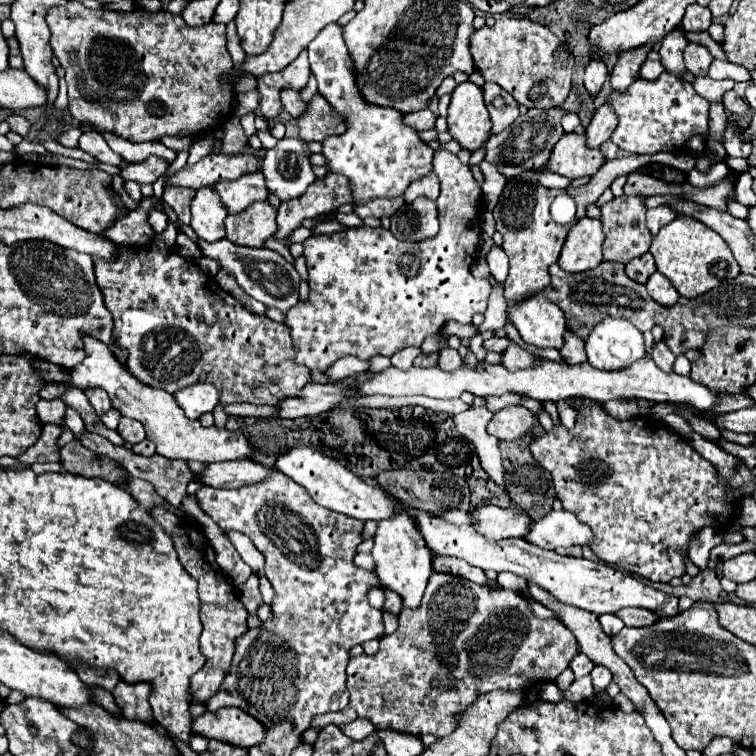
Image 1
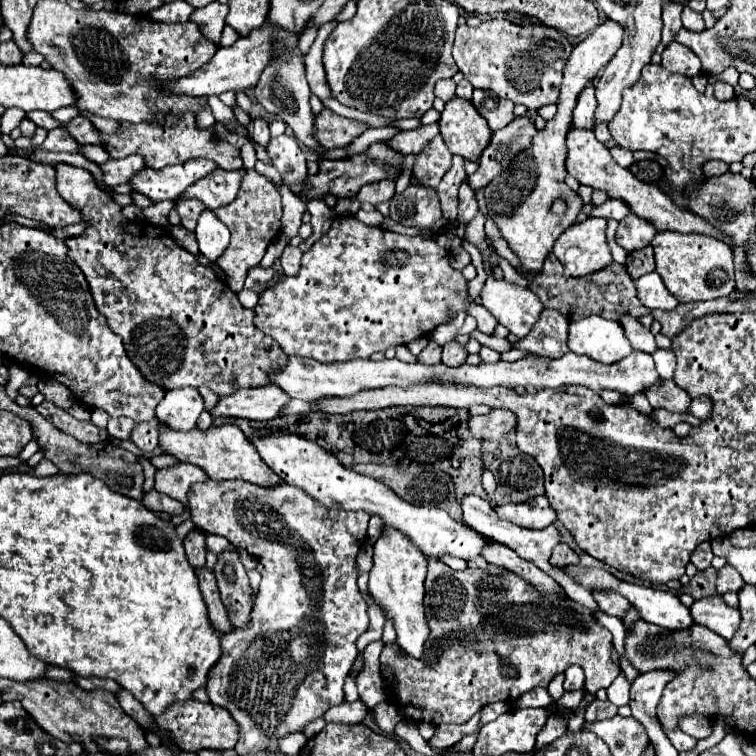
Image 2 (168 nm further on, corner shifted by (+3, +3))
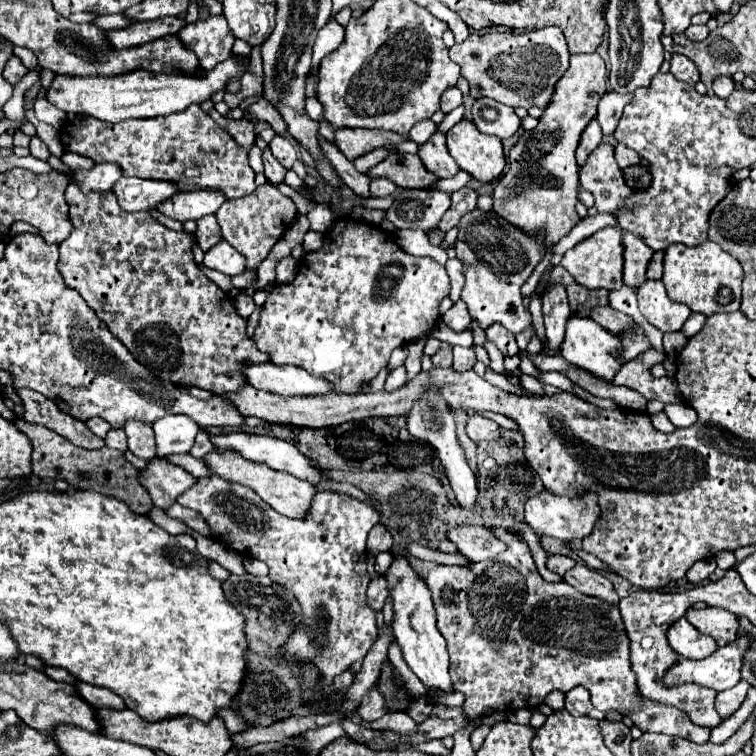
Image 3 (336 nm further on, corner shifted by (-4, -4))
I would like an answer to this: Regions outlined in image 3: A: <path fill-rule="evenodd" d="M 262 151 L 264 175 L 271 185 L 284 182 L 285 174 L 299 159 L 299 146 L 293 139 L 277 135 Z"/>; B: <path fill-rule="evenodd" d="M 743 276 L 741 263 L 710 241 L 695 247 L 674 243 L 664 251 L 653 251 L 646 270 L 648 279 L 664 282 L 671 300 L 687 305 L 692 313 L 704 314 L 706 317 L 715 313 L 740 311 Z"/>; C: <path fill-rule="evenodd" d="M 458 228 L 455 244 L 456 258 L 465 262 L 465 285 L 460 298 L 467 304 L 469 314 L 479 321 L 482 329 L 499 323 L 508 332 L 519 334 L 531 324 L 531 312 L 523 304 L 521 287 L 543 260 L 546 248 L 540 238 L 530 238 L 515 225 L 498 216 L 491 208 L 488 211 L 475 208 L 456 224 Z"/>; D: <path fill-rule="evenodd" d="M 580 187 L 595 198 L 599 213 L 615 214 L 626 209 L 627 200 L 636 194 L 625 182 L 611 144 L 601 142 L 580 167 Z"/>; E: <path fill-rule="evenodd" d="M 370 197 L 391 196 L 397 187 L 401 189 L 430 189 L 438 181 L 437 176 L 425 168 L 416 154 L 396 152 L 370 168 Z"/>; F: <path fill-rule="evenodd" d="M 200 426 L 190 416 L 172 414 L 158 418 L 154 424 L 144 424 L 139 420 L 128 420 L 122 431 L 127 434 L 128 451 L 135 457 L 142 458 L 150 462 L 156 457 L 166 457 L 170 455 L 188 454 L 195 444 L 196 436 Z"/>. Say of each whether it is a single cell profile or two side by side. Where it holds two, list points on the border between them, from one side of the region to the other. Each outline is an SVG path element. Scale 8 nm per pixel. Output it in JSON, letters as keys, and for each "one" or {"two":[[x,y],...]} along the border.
{"A":{"two":[[269,145],[272,155],[287,170]]},"B":{"two":[[664,250],[662,265],[660,279]]},"C":"one","D":"one","E":{"two":[[369,180],[376,177],[386,177],[397,186]]},"F":{"two":[[152,425],[151,430],[155,438],[156,456]]}}

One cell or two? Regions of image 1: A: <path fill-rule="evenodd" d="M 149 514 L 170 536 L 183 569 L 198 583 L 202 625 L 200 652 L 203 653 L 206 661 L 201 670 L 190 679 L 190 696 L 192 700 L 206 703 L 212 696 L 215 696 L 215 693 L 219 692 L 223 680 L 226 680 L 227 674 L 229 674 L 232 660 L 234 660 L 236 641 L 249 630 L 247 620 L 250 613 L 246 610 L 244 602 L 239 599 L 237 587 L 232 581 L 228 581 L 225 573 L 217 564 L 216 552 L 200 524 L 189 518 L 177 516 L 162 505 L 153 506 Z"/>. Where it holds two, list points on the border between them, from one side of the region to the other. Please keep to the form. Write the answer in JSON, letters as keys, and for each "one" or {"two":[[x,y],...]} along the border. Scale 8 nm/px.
{"A":"one"}

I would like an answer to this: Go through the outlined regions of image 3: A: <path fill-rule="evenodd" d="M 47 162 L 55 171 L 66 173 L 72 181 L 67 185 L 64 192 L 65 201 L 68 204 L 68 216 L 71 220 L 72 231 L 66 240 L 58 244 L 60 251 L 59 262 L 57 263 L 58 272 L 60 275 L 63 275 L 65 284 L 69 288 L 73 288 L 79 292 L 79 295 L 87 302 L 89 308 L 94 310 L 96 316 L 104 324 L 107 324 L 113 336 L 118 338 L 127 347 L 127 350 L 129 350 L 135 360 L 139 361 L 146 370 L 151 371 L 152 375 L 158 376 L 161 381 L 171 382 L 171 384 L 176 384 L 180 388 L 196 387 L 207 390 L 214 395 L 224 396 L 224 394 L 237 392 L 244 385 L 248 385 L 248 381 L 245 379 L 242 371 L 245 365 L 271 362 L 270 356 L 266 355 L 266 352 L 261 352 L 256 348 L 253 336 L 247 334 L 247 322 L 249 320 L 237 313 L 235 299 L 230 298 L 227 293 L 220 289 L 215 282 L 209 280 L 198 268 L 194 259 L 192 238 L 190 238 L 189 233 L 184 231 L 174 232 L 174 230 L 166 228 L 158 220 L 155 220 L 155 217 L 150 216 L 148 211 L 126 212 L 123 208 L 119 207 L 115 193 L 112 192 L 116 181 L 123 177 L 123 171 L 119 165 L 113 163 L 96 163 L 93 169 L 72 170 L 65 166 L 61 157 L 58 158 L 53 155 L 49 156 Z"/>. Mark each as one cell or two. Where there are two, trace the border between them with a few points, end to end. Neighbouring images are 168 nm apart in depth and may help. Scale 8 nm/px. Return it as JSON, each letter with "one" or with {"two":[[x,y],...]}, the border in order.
{"A":{"two":[[72,182],[75,182],[86,192],[111,191]]}}

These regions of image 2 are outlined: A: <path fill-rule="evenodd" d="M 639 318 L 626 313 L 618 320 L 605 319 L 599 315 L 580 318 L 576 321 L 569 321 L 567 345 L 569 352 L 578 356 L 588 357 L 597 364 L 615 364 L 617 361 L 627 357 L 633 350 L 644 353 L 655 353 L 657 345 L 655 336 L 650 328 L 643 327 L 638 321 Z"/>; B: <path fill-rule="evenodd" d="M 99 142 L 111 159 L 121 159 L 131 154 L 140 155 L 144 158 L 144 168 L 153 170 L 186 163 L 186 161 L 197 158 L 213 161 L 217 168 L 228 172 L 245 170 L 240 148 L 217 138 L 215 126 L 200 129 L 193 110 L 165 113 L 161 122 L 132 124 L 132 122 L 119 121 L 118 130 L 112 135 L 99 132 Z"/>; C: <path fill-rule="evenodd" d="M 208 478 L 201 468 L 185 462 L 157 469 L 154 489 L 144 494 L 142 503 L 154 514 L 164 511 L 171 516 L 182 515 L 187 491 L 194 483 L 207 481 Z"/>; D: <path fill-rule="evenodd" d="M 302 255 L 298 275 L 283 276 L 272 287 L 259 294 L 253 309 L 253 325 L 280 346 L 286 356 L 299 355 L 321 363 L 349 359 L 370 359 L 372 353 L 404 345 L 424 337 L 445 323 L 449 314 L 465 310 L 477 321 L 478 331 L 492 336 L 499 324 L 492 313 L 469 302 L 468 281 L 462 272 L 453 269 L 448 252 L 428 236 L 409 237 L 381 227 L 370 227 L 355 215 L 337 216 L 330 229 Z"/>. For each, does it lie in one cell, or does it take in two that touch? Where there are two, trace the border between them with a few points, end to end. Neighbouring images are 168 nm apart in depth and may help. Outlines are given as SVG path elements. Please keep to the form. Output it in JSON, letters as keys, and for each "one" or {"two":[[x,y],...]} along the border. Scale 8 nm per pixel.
{"A":{"two":[[617,320],[623,329],[624,336],[633,349]]},"B":"one","C":{"two":[[154,490],[167,494],[183,504]]},"D":"one"}

